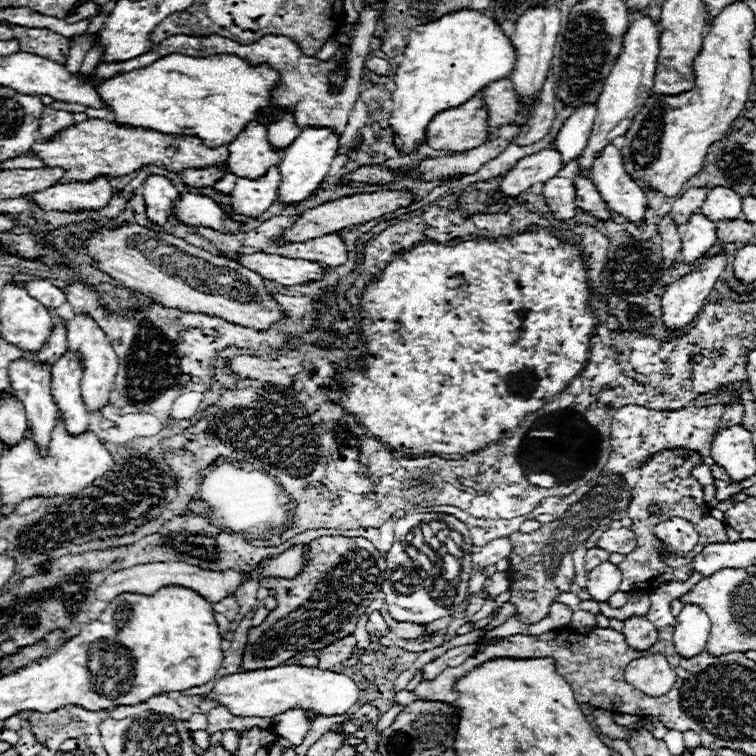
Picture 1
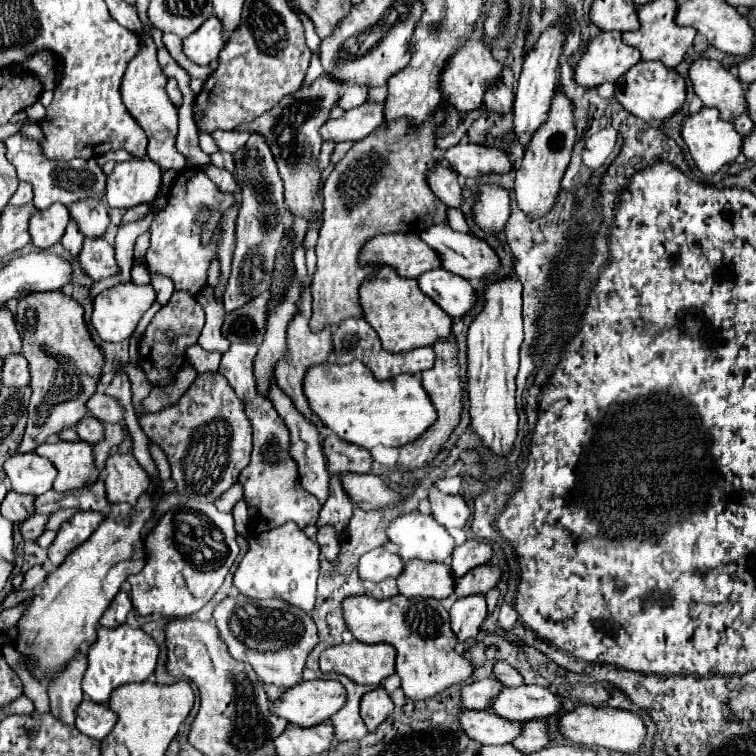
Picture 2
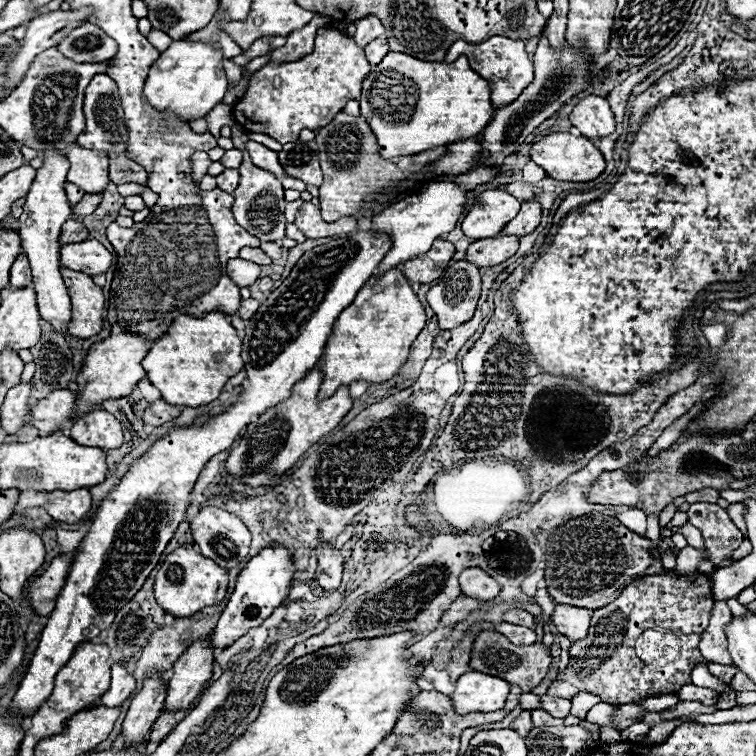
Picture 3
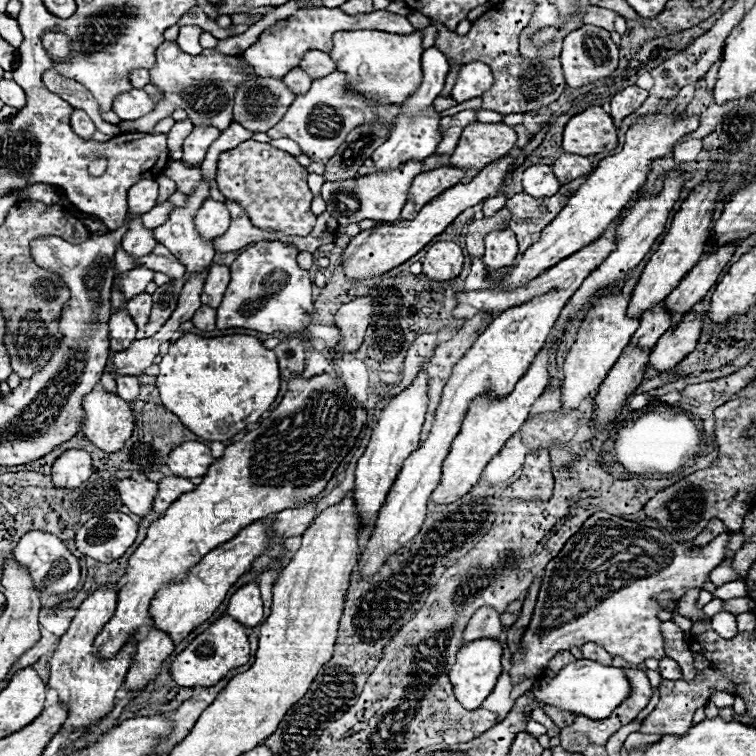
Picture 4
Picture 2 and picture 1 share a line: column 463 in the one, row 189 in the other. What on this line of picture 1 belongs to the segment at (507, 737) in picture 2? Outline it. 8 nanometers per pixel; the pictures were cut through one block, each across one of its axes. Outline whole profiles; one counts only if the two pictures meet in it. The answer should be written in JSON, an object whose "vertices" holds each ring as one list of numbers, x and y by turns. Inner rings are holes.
{"vertices":[[712,188,708,190,706,202,698,208,700,214,708,216,714,224,722,220,742,220,742,198,730,188]]}

